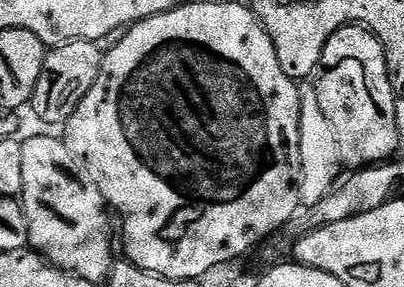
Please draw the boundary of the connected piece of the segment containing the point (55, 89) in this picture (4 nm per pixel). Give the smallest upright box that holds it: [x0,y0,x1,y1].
[29,41,104,126]

